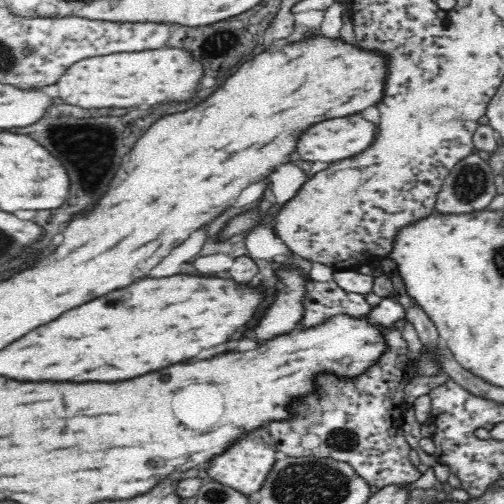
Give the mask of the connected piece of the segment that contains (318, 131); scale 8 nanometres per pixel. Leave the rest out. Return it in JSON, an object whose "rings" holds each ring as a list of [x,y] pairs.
{"rings":[[[354,114],[342,120],[326,120],[326,124],[314,124],[314,128],[302,136],[302,144],[298,144],[298,156],[310,162],[340,162],[340,160],[350,160],[352,156],[360,154],[374,142],[374,132],[376,126],[374,122]]]}

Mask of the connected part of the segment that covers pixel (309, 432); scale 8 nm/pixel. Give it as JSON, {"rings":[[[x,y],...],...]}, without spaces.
{"rings":[[[400,330],[388,334],[390,348],[378,366],[358,384],[338,384],[338,380],[322,380],[322,400],[306,400],[302,416],[294,424],[274,424],[272,440],[280,456],[286,458],[332,458],[354,468],[366,484],[382,488],[406,488],[422,478],[410,462],[410,446],[404,438],[402,420],[408,410],[404,400],[406,384],[416,376],[408,360],[408,344]]]}

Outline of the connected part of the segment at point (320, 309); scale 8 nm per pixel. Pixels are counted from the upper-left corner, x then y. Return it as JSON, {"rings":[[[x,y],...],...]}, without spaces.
{"rings":[[[334,280],[312,282],[312,290],[302,298],[302,306],[304,306],[302,324],[306,324],[306,328],[310,328],[310,324],[322,324],[322,320],[340,312],[352,316],[362,316],[370,312],[370,304],[366,302],[364,294],[346,292]]]}

